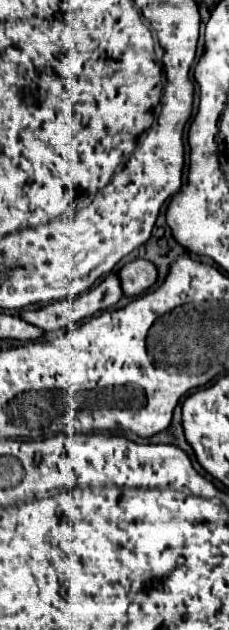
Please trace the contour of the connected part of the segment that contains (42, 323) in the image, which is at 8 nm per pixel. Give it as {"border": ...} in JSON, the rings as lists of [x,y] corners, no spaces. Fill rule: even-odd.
{"border":[[[111,272],[95,288],[77,296],[75,300],[57,300],[39,310],[27,310],[27,312],[21,312],[21,318],[25,318],[29,324],[39,326],[47,332],[59,330],[69,324],[83,322],[99,312],[105,312],[107,308],[115,306],[121,300],[121,296],[123,292],[121,292],[119,276]]]}

